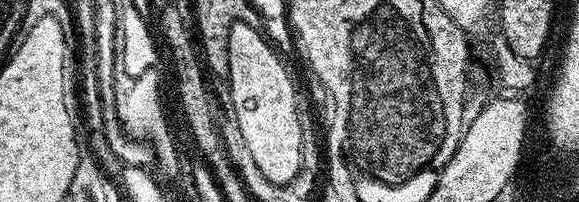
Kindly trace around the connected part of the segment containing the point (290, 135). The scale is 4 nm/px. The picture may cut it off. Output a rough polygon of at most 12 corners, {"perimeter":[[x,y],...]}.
{"perimeter":[[249,22],[230,28],[228,83],[262,176],[302,160],[298,86]]}

